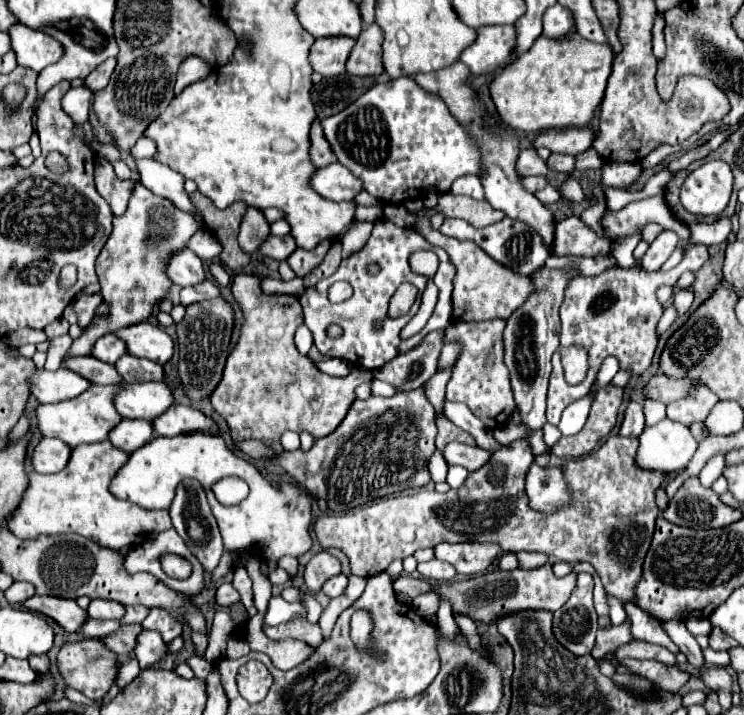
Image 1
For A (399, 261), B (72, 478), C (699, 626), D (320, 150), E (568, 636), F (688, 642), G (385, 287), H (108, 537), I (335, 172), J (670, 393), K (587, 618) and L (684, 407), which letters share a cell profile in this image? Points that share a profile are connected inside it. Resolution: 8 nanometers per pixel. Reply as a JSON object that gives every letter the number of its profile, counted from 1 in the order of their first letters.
{"A":1,"B":2,"C":3,"D":4,"E":5,"F":6,"G":1,"H":2,"I":7,"J":8,"K":5,"L":9}

